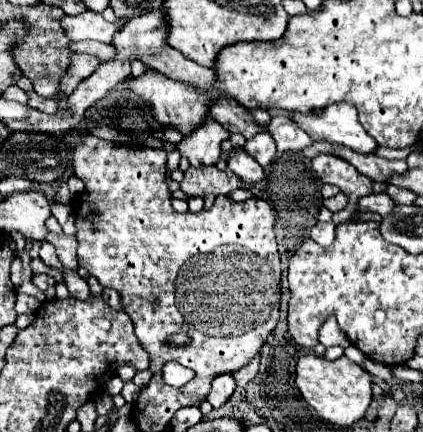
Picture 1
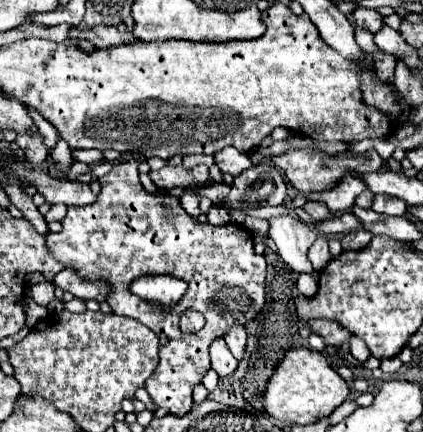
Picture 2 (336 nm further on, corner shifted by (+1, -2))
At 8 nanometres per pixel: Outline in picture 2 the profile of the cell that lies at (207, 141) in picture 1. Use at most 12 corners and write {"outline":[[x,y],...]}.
{"outline":[[235,147],[215,153],[221,173],[241,175],[253,167],[249,155]]}

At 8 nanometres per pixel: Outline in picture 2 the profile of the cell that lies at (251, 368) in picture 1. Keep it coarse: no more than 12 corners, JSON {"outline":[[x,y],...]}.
{"outline":[[235,325],[225,333],[231,353],[243,357],[247,343],[245,327]]}

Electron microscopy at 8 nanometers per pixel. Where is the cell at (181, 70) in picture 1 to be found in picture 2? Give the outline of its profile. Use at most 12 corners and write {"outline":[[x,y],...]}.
{"outline":[[93,27],[89,33],[95,47],[135,41],[133,33],[117,27]]}

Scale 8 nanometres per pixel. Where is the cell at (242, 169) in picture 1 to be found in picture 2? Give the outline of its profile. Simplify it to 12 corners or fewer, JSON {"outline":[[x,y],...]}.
{"outline":[[297,217],[269,221],[269,237],[281,259],[315,279],[307,259],[317,239],[313,225]]}

